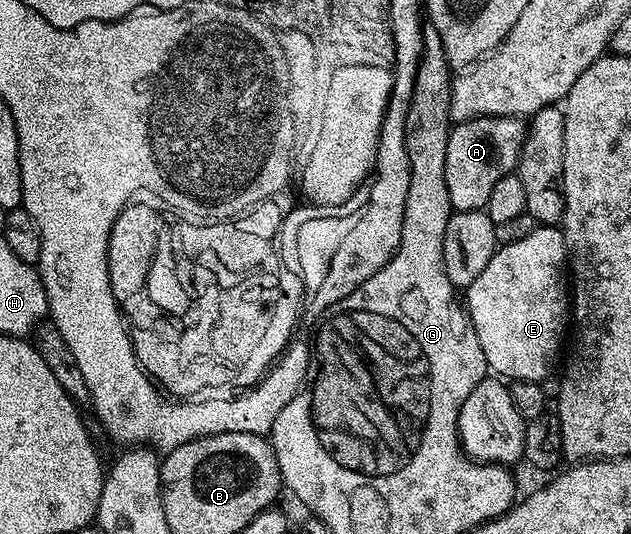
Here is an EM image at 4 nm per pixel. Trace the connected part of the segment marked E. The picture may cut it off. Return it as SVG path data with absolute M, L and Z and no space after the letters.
M537 226L527 238L499 245L486 270L466 290L474 334L478 334L482 354L486 354L489 369L497 377L512 382L547 381L560 356L564 331L570 328L567 259L563 231L556 226Z

